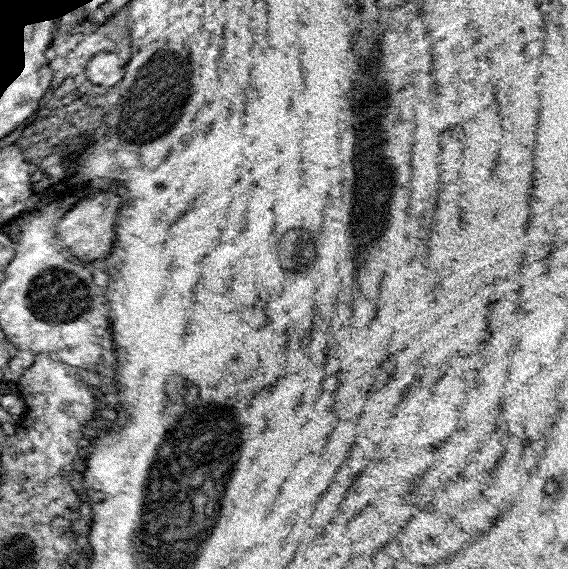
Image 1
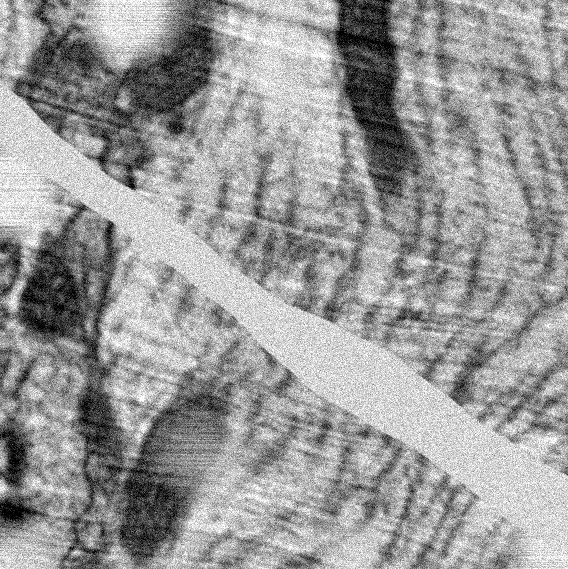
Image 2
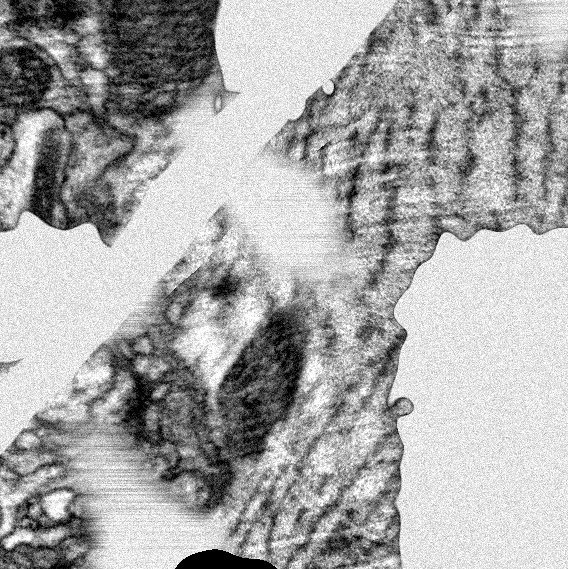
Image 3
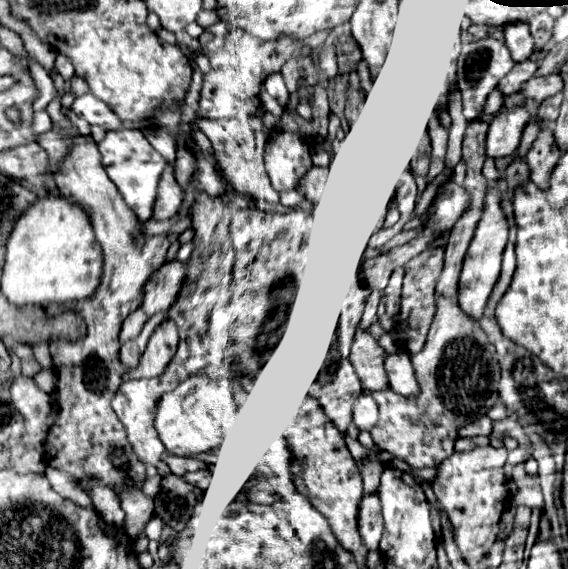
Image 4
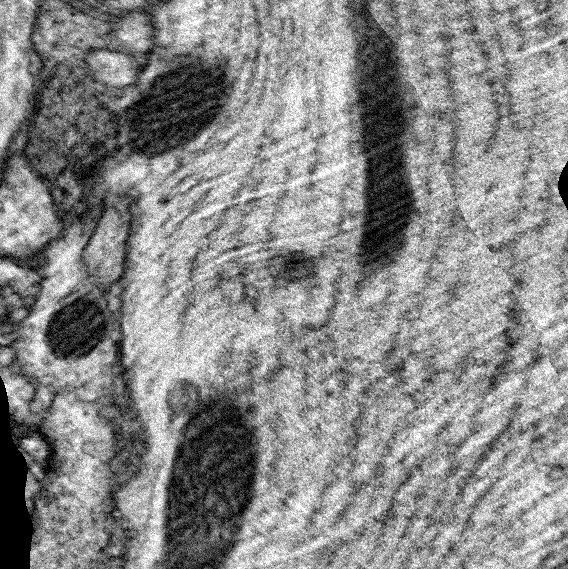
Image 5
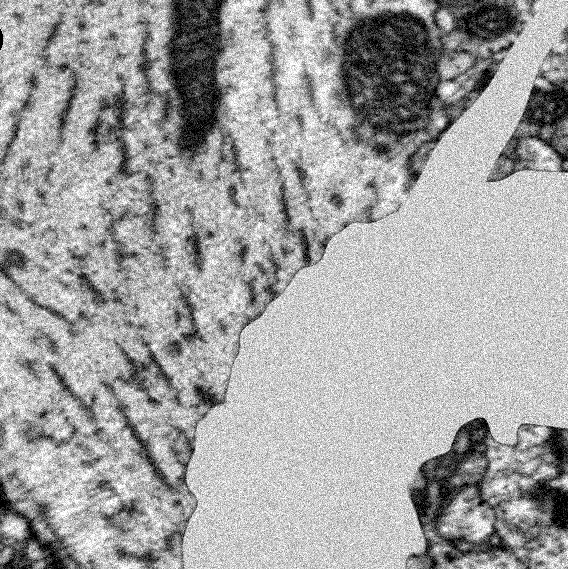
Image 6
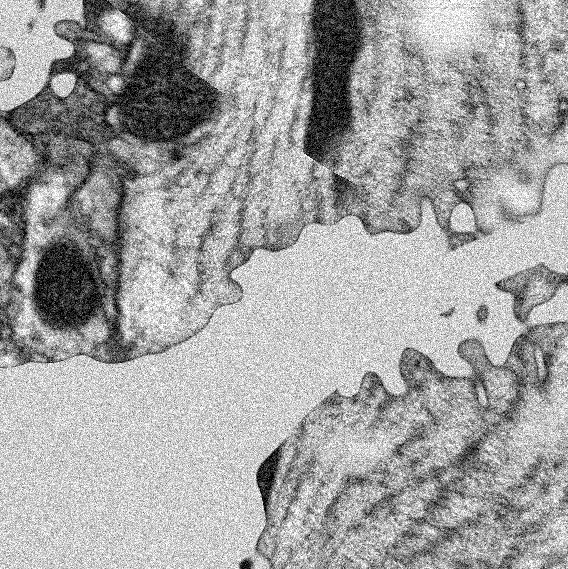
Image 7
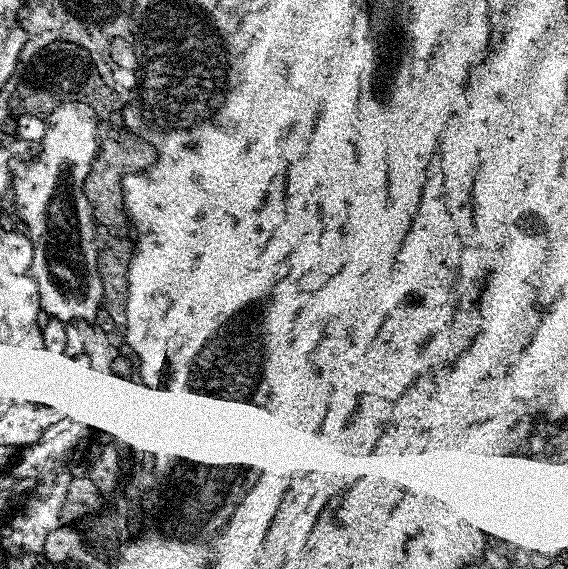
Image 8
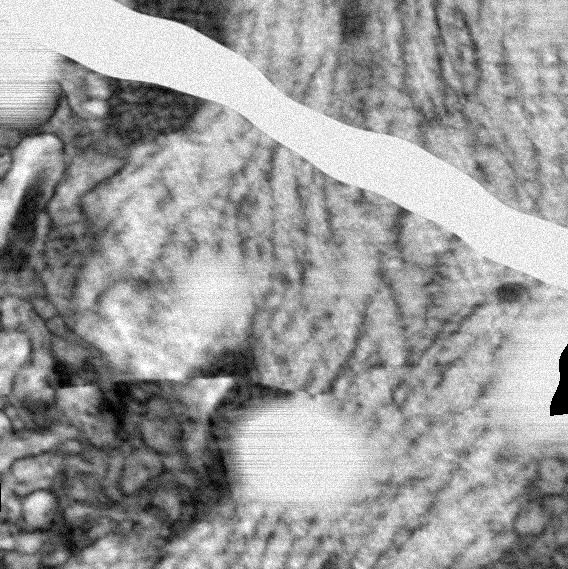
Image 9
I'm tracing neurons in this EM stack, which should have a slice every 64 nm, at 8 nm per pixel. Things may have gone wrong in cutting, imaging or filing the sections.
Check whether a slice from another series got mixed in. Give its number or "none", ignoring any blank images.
4

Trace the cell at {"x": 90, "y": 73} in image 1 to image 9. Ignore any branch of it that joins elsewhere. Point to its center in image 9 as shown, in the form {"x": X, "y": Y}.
{"x": 96, "y": 86}

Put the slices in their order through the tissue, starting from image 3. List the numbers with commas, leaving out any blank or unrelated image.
3, 9, 8, 6, 2, 7, 5, 1

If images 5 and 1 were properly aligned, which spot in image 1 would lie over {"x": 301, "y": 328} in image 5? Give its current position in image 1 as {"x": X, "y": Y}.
{"x": 308, "y": 332}

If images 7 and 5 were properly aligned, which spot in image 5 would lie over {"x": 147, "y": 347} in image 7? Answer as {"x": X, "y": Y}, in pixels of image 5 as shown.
{"x": 148, "y": 365}

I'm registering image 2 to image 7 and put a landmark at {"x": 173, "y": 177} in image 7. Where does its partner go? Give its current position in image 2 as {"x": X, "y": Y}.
{"x": 176, "y": 154}

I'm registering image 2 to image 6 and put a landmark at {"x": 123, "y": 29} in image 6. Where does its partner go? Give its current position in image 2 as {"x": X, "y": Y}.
{"x": 438, "y": 31}

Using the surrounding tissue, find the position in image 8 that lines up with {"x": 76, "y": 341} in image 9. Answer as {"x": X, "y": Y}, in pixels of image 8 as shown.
{"x": 130, "y": 353}

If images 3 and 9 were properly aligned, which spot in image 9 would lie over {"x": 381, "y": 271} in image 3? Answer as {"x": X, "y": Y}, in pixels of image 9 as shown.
{"x": 336, "y": 303}

